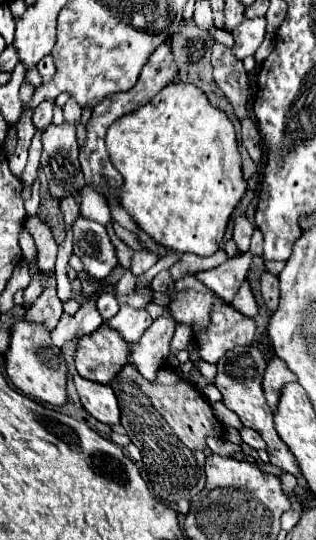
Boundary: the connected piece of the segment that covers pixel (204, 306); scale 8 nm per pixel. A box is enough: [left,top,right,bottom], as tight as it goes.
[169,273,215,333]

